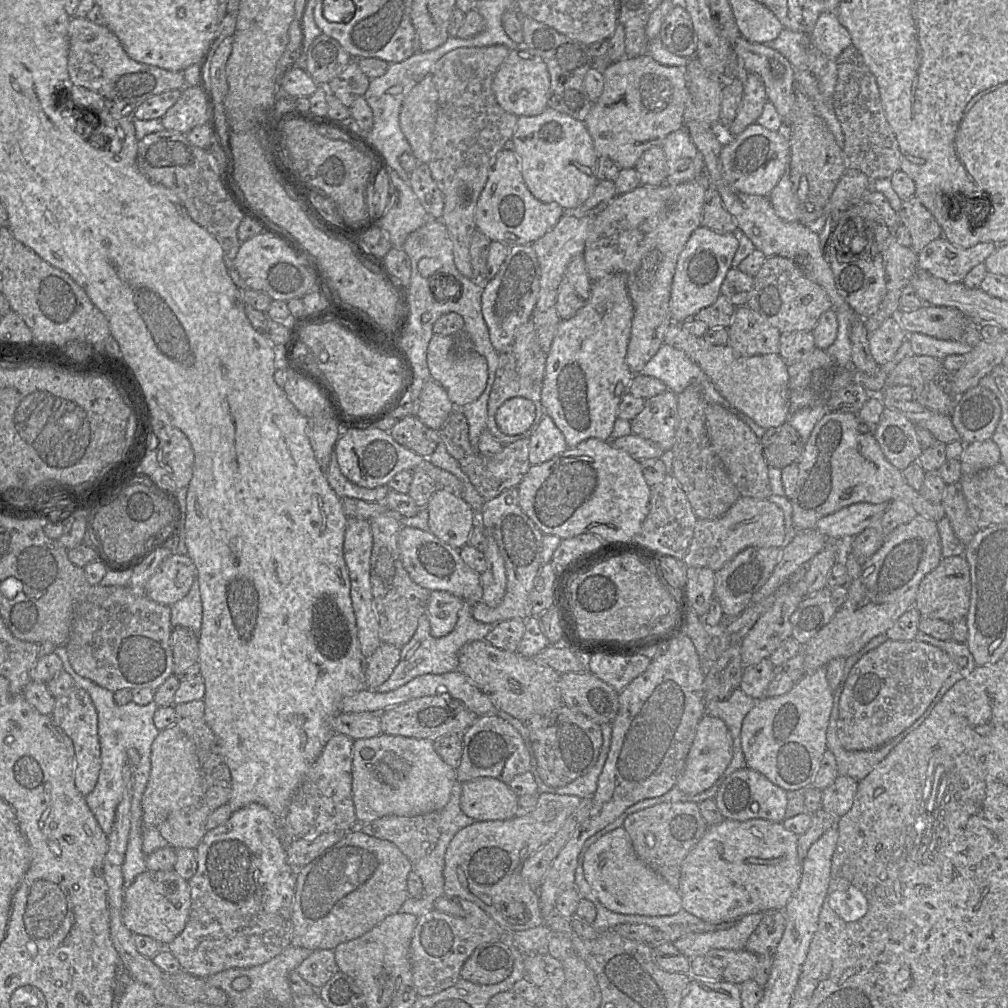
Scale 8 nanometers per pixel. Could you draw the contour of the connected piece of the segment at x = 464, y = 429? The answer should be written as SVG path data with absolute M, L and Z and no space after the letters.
M457 409L451 412L438 433L448 453L459 462L462 470L468 475L484 501L495 498L506 489L518 486L531 467L529 462L530 440L528 438L504 445L502 450L494 456L481 455L479 450L474 449L470 443L468 422L465 415Z

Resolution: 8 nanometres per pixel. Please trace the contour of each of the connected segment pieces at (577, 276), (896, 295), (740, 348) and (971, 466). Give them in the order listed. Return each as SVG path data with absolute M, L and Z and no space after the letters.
M583 254L568 264L558 288L556 310L561 320L572 317L588 301L592 281Z
M894 236L888 240L881 254L887 276L886 294L878 310L864 319L865 328L869 333L878 329L886 319L896 314L899 310L901 290L910 284L911 278L919 270L918 253L915 253L911 247L899 244Z
M747 306L736 307L727 328L728 345L740 356L778 354L780 331Z
M992 439L973 442L965 444L960 462L962 475L973 474L1001 462L1001 453Z

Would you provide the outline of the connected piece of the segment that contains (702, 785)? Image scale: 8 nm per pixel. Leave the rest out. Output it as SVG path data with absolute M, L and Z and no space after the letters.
M705 714L697 725L694 741L676 786L688 795L697 795L706 791L722 776L732 756L733 740L725 722Z

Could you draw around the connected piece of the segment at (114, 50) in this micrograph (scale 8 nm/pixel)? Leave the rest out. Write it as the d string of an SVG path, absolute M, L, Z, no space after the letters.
M70 17L68 26L68 73L72 83L87 88L104 99L140 105L148 98L168 90L185 87L183 71L169 71L131 59L118 38L106 27L86 18Z

